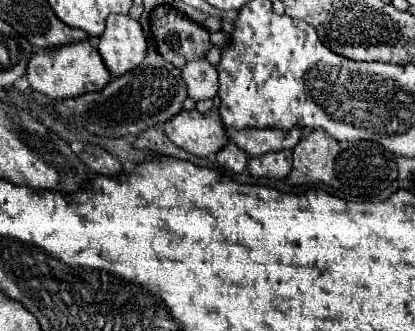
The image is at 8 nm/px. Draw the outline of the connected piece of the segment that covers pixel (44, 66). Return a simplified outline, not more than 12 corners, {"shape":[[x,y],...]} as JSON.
{"shape":[[89,42],[41,48],[27,66],[31,90],[77,98],[111,74]]}

